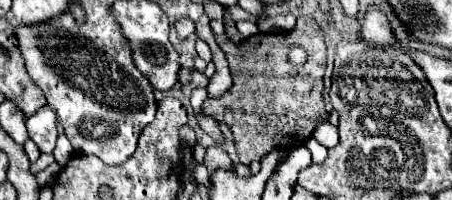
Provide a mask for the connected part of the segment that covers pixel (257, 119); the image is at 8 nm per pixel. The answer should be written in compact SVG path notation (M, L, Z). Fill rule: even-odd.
M297 17L297 25L287 33L257 33L241 43L233 43L227 35L215 37L223 49L229 65L233 85L219 97L207 97L203 111L217 121L229 125L237 147L239 161L249 165L249 159L261 159L273 149L293 149L305 143L313 129L327 119L323 103L323 71L325 71L325 43L323 33L313 17ZM291 43L303 43L309 53L305 65L291 65L287 49Z

